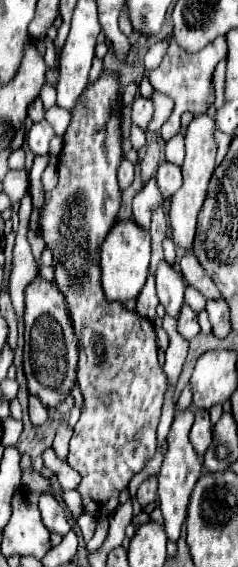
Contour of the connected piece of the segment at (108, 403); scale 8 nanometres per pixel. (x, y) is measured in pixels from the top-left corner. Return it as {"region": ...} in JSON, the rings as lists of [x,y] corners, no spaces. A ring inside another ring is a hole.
{"region":[[[102,71],[102,75],[90,83],[86,87],[86,91],[80,95],[76,107],[72,109],[72,121],[68,125],[68,131],[64,133],[64,145],[62,145],[62,151],[58,155],[58,185],[56,189],[50,193],[50,201],[46,203],[44,211],[40,211],[40,221],[38,221],[38,231],[42,233],[44,241],[46,241],[46,247],[52,251],[52,257],[54,257],[54,283],[56,287],[62,291],[62,295],[66,297],[66,305],[68,305],[68,313],[70,313],[70,319],[72,319],[72,325],[74,325],[74,331],[76,331],[76,337],[78,337],[78,351],[80,351],[80,361],[78,361],[78,385],[80,385],[80,391],[84,395],[84,411],[80,415],[80,421],[76,423],[74,427],[74,435],[70,439],[70,453],[68,453],[68,465],[74,467],[80,475],[82,475],[82,483],[78,485],[78,493],[82,495],[82,503],[84,503],[84,511],[90,513],[92,517],[108,517],[114,513],[114,509],[118,507],[118,495],[120,491],[130,483],[130,479],[140,473],[146,463],[154,457],[156,453],[156,427],[158,427],[158,421],[160,421],[160,413],[162,413],[162,407],[164,405],[164,395],[168,391],[168,379],[166,375],[162,373],[161,367],[158,367],[158,353],[156,343],[156,333],[154,333],[154,327],[148,319],[140,317],[136,311],[128,311],[122,303],[110,303],[104,293],[102,293],[102,281],[100,281],[100,245],[104,241],[104,237],[108,235],[110,227],[116,223],[116,213],[120,209],[120,189],[118,189],[118,183],[116,183],[116,171],[118,171],[118,165],[122,161],[122,131],[120,131],[120,149],[114,153],[114,151],[108,151],[106,149],[106,127],[108,127],[108,121],[110,117],[114,115],[114,111],[120,107],[118,103],[118,75],[112,73],[112,71]]]}

